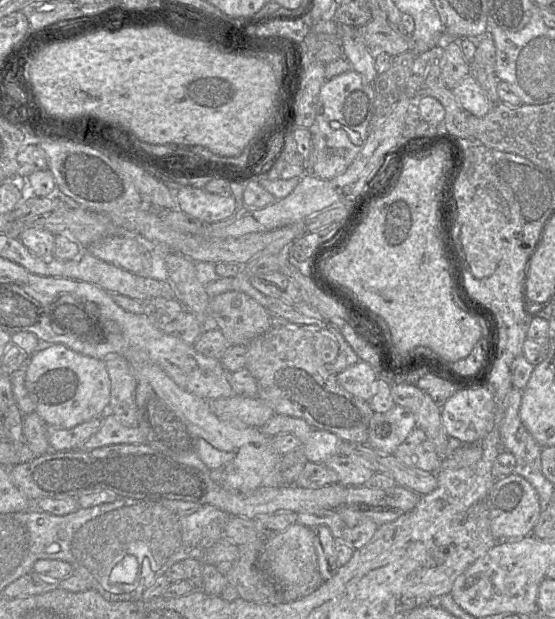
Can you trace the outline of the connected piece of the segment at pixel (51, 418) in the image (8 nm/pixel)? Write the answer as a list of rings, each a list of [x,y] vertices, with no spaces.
[[[51,344],[30,356],[25,385],[35,402],[35,412],[48,426],[57,429],[73,428],[102,417],[108,410],[111,386],[104,361],[80,354],[63,344]]]

